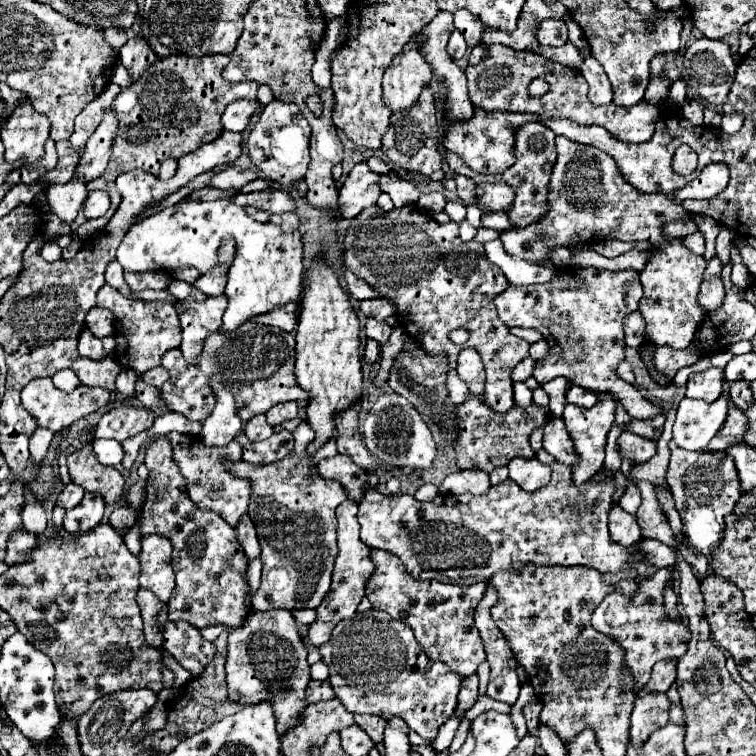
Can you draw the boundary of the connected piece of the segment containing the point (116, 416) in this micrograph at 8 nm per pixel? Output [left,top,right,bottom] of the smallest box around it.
[95,406,155,442]

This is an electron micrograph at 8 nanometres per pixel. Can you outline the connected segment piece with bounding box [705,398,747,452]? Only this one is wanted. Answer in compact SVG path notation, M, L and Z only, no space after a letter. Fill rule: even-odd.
M729 398L729 418L725 420L725 424L721 426L721 432L717 432L717 436L709 442L709 446L705 450L715 452L715 450L725 450L731 444L743 442L743 434L747 428L747 420L745 414L731 402Z

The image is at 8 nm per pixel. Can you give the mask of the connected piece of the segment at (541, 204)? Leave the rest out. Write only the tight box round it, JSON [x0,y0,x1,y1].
[445,122,555,228]

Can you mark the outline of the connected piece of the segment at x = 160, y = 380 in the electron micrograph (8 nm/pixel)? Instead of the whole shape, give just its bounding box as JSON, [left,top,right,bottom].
[141,366,169,388]

